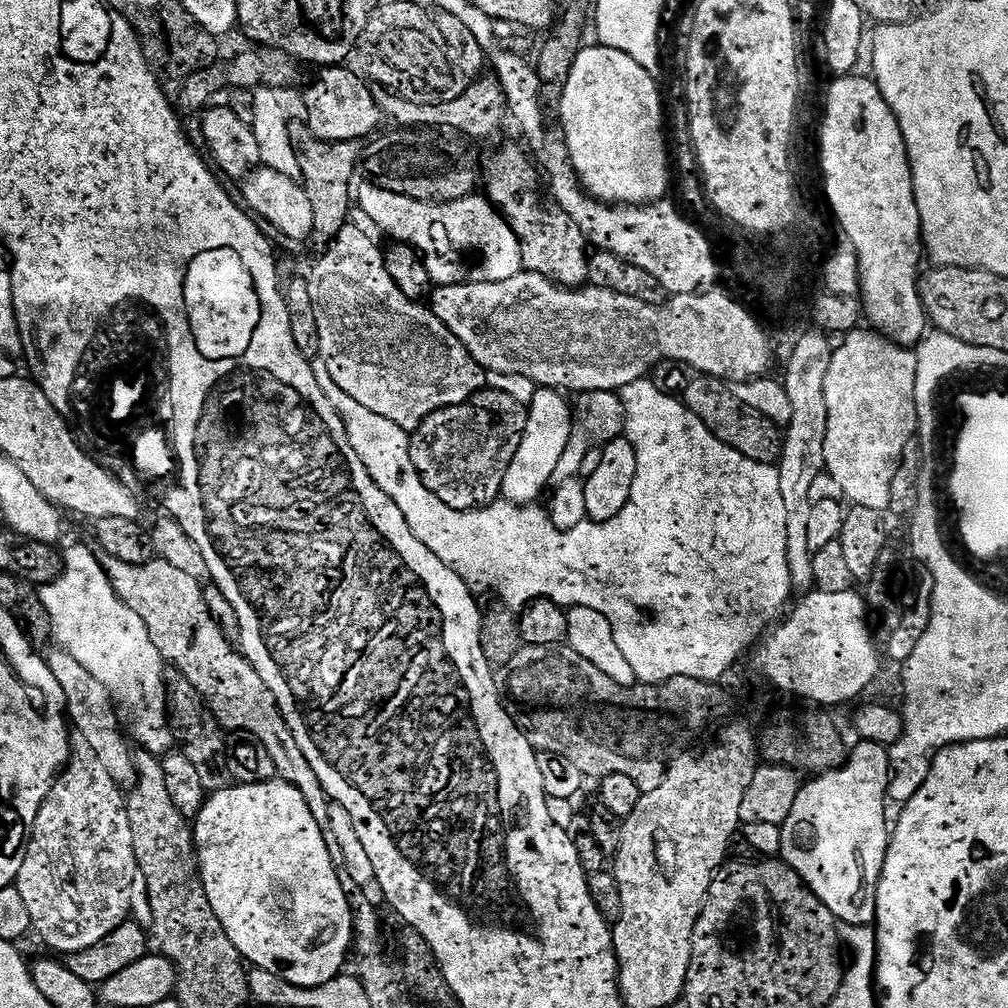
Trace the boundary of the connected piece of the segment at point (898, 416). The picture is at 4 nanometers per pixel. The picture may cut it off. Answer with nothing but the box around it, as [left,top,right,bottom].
[825,330,918,513]

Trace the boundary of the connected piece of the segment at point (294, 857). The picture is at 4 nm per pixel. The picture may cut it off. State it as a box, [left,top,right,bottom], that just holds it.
[194,779,354,988]

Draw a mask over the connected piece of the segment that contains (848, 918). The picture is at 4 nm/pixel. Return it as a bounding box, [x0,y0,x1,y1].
[780,740,890,926]

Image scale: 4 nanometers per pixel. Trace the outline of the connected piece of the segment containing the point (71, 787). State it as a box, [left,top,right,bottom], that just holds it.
[14,734,138,954]

